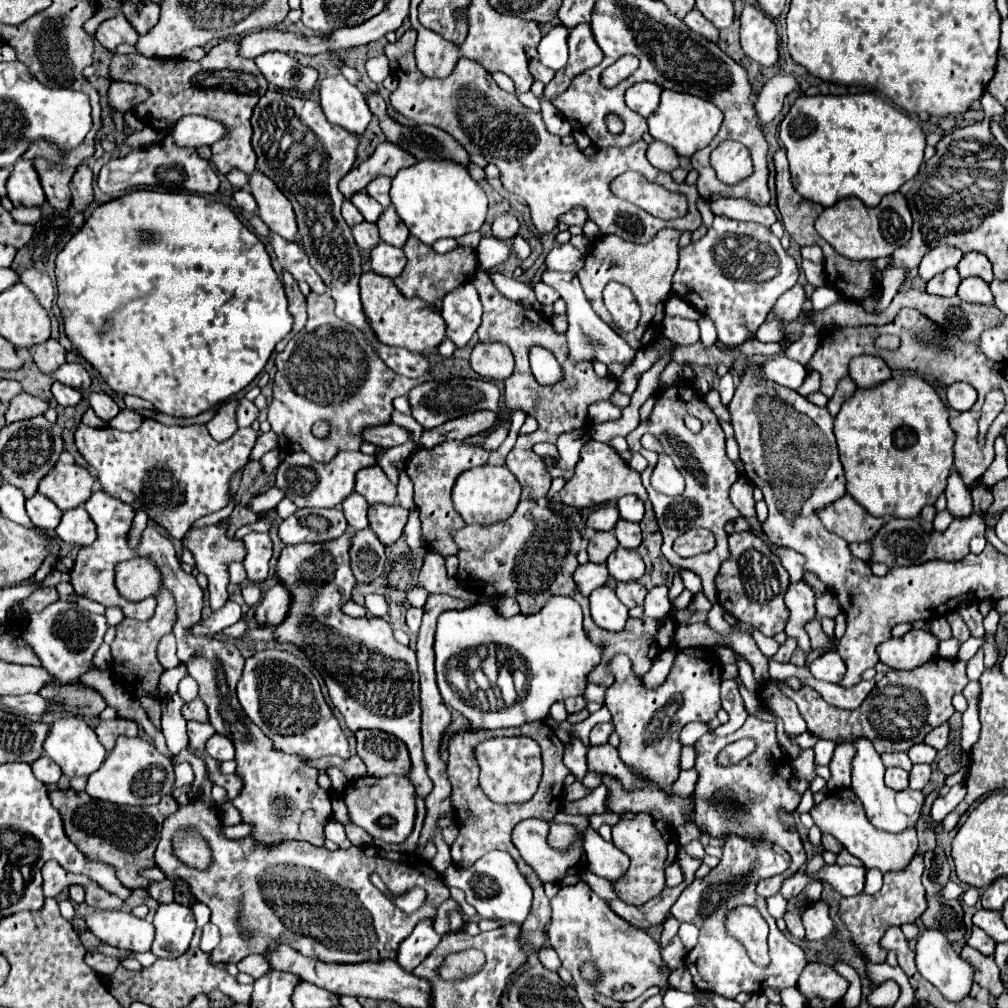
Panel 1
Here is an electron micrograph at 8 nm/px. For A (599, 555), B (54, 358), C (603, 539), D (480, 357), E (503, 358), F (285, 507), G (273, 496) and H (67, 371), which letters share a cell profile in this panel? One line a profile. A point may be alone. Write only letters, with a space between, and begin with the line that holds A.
A C
B
D E
F
G
H

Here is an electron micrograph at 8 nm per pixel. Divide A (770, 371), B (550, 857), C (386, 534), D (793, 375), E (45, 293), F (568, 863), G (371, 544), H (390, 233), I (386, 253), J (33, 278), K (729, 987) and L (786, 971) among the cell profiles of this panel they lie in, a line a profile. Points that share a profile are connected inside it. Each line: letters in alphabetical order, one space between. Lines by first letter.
A D
B F
C
E J
G
H
I
K L

